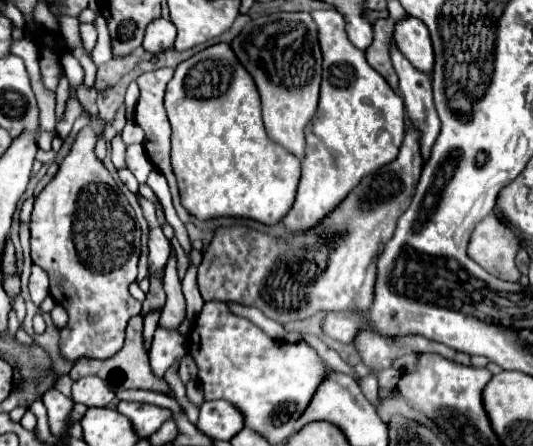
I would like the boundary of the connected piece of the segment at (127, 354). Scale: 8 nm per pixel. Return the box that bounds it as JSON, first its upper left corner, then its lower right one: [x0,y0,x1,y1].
[70,315,168,393]

